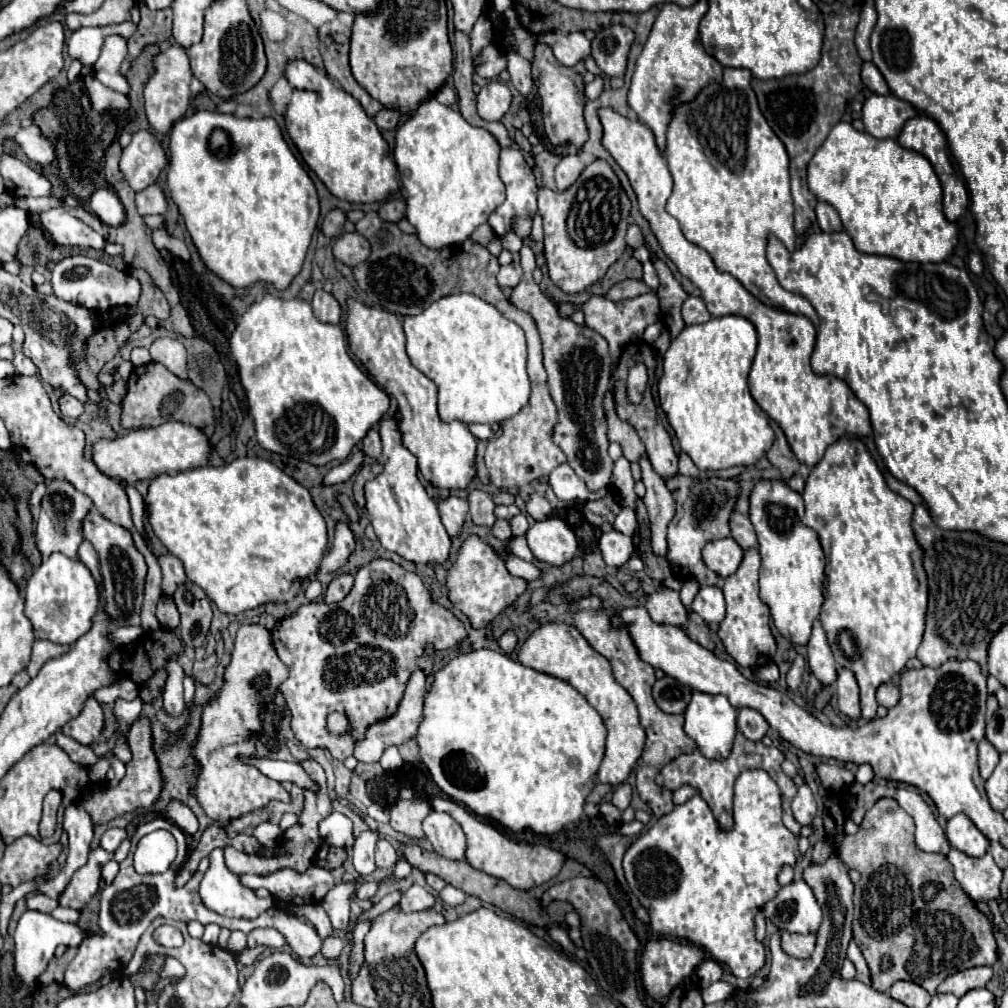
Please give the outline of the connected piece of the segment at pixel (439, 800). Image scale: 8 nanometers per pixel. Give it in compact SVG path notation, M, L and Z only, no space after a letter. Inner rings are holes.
M434 796L430 798L430 804L434 810L438 812L446 812L450 814L464 830L466 834L466 862L470 866L474 866L476 870L482 870L494 878L500 878L504 882L508 882L512 888L518 890L530 890L534 886L540 886L544 882L548 882L550 878L554 878L562 864L564 864L564 854L542 846L542 844L518 844L510 838L506 838L504 834L500 834L496 828L492 828L490 824L478 820L472 812L468 812L462 804L450 800L450 798L442 798L442 796Z

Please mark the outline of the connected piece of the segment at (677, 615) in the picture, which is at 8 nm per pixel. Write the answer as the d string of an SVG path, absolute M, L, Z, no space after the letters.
M660 588L652 596L648 596L646 610L656 624L670 624L684 628L688 622L688 610L680 602L678 592L668 588Z

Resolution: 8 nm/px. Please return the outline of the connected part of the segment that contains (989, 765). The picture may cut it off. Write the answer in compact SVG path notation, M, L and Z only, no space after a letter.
M984 738L980 744L978 744L978 766L980 766L980 776L984 780L990 778L990 774L994 772L994 768L998 766L998 760L1000 760L1000 752Z

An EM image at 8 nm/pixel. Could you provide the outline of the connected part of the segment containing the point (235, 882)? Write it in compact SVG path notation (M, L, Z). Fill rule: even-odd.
M224 850L210 852L210 868L200 882L200 898L208 910L228 918L256 918L272 904L254 894L252 888L240 882L240 876L224 864Z

